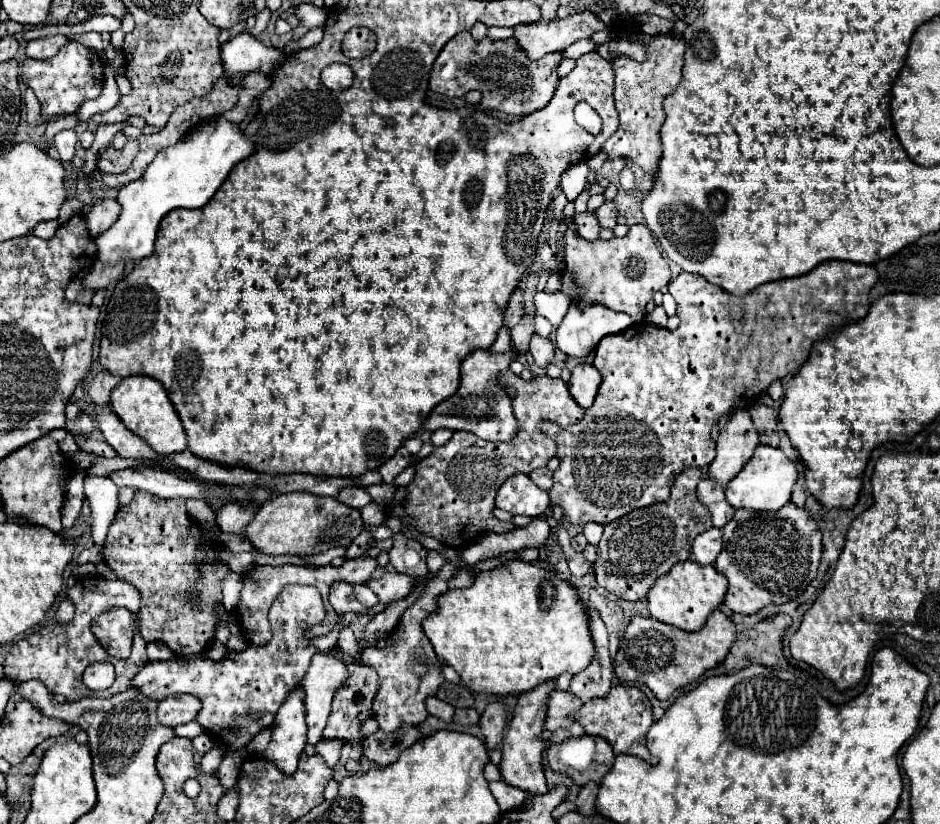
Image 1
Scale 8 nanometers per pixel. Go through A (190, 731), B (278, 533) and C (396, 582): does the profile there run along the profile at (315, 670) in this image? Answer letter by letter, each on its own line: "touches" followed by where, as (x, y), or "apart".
A: apart
B: apart
C: apart

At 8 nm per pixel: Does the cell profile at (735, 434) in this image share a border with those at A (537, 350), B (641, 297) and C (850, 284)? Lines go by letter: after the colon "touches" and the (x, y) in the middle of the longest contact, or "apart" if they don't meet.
A: apart
B: apart
C: touches (714, 454)

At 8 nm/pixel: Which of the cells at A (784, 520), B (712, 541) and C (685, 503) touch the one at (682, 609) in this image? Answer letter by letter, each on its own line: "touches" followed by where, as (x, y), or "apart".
A: touches (724, 577)
B: touches (700, 564)
C: touches (663, 575)

